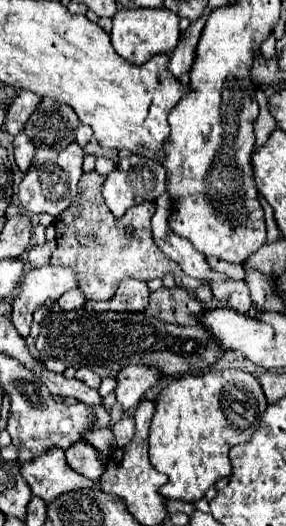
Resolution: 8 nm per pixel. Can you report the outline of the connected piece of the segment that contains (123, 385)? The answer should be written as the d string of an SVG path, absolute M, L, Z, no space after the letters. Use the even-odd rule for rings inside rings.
M128 365L120 369L116 375L116 403L122 407L122 411L132 411L144 397L144 393L156 385L156 381L162 375L154 367L144 365Z

